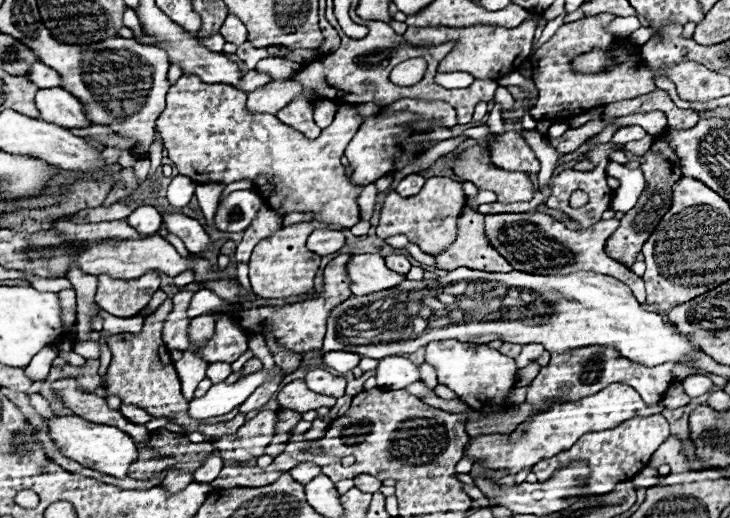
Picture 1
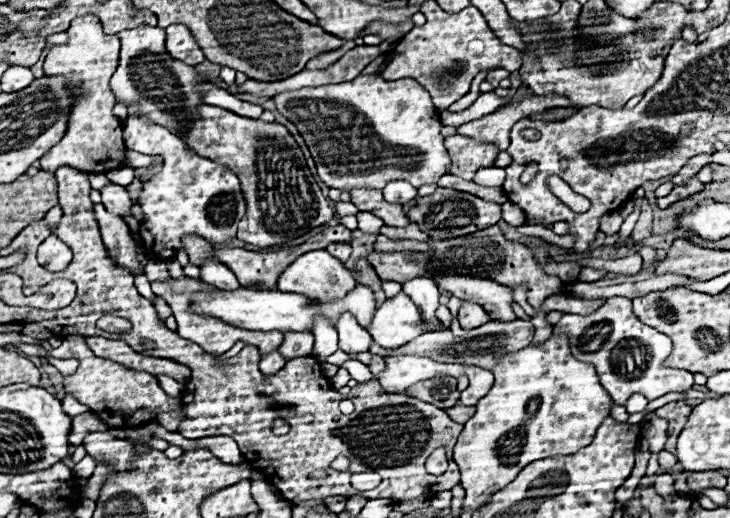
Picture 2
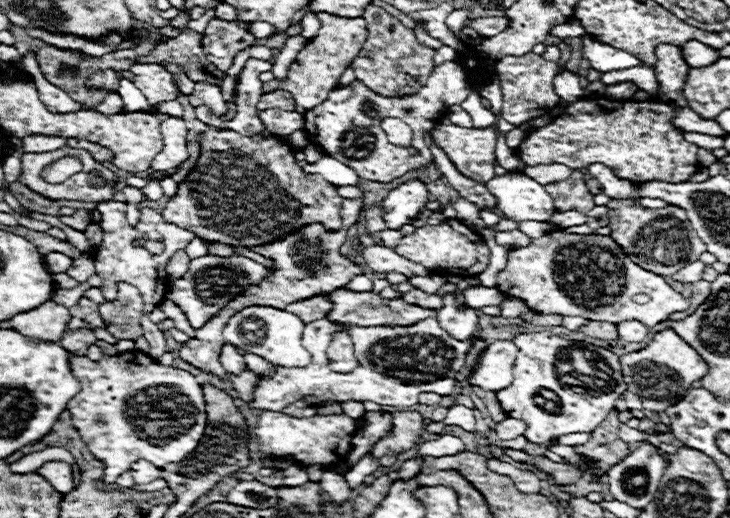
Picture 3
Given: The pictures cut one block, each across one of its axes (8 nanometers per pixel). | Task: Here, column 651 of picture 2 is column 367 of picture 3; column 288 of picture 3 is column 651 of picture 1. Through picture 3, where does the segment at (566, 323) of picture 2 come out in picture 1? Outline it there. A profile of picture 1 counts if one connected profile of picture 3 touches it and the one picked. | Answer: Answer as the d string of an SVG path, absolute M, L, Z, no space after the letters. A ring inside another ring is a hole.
M584 346L584 348L568 350L564 354L552 354L550 362L542 366L538 376L530 382L528 392L526 392L526 402L536 404L536 406L550 406L552 402L548 402L546 398L562 398L560 402L576 400L588 394L596 394L604 390L604 386L610 386L614 382L624 382L632 386L646 404L656 404L662 400L664 392L672 384L672 370L674 370L672 362L648 368L644 364L634 364L622 358L610 346Z

